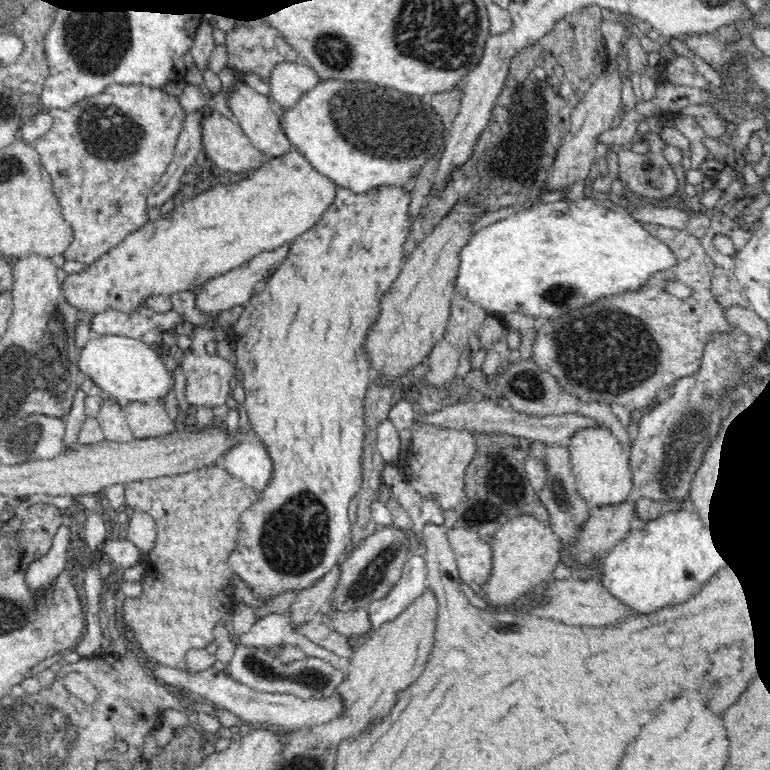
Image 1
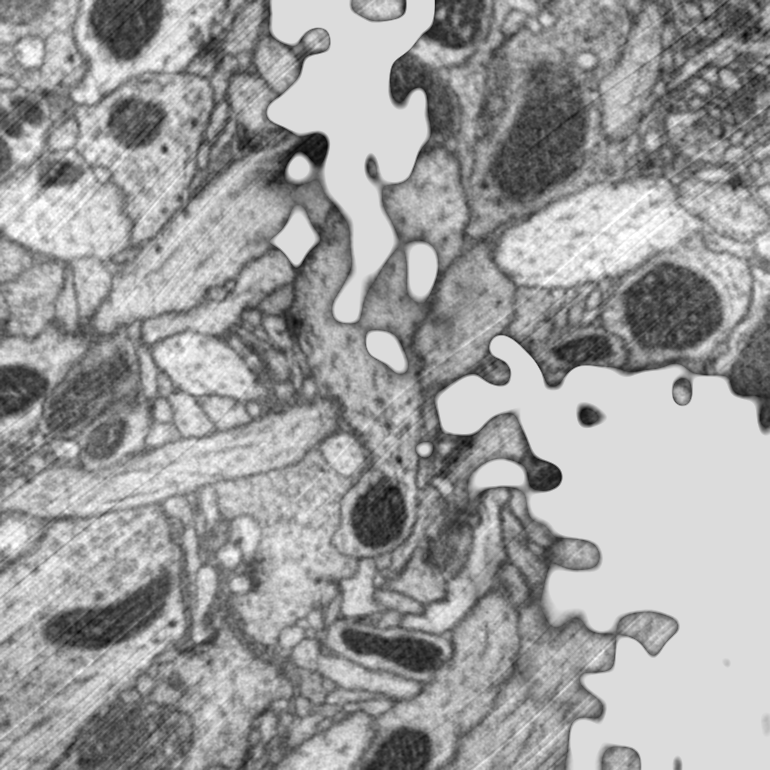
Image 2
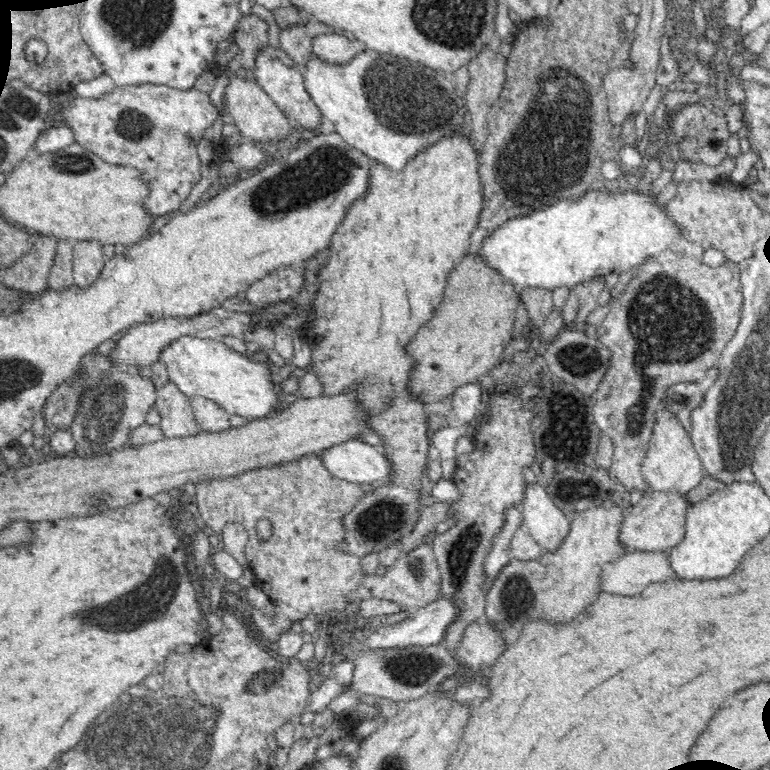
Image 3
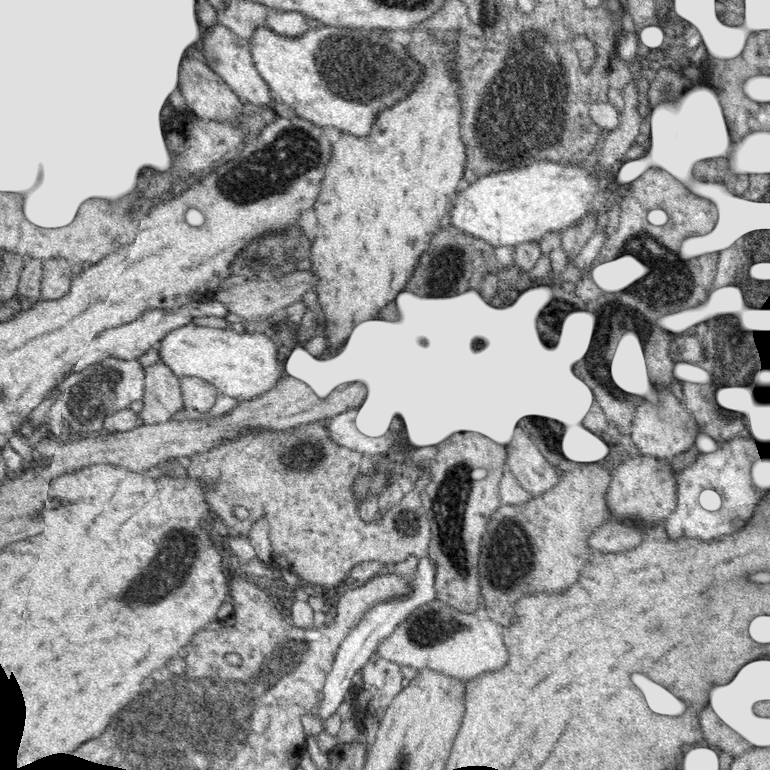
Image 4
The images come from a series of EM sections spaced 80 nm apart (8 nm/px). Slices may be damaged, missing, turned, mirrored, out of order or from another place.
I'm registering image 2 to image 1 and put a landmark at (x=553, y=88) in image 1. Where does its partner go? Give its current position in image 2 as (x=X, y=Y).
(x=574, y=60)

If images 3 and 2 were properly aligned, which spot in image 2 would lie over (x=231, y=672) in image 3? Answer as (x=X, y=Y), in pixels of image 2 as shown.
(x=224, y=669)

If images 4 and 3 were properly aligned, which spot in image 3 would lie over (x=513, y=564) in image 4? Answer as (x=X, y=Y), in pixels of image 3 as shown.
(x=521, y=614)

